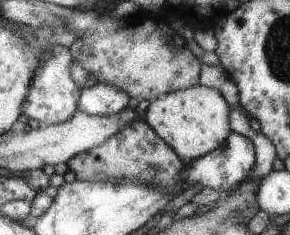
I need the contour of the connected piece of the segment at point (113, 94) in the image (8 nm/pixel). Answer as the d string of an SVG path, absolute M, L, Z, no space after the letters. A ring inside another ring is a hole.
M97 81L82 90L78 110L91 116L113 116L131 104L129 94L109 82Z

